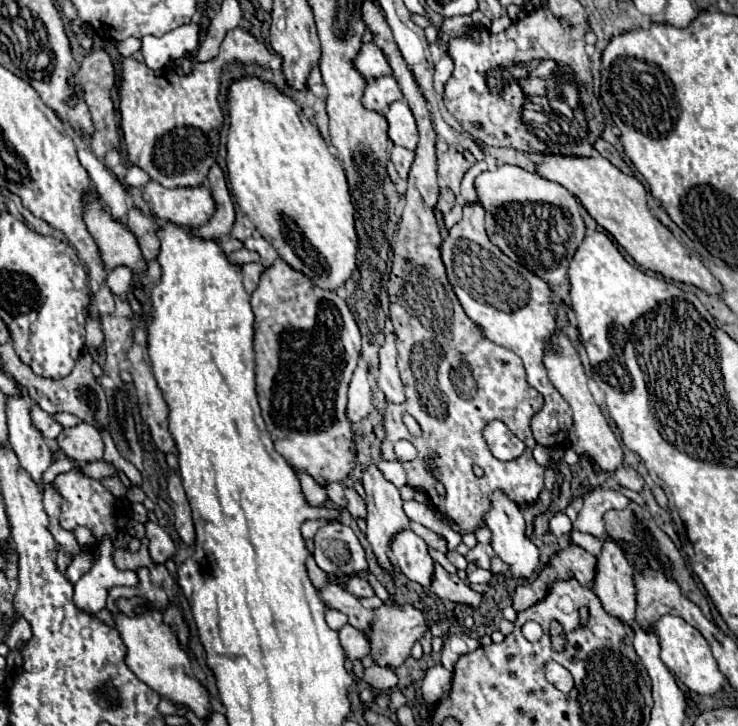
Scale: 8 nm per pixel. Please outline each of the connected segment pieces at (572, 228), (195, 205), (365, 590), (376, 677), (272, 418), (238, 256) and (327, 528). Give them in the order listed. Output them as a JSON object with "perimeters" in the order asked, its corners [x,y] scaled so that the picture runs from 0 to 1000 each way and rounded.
{"perimeters":[[[[680,227],[645,244],[645,263],[659,288],[659,318],[669,337],[694,360],[707,362],[756,401],[767,384],[772,357],[791,329],[794,310],[786,296],[783,274],[759,252],[743,249],[699,227]]],[[[203,249],[192,266],[217,302],[260,315],[274,313],[293,291],[293,280],[279,255],[225,260],[217,252]]],[[[477,795],[477,798],[472,800],[469,811],[472,811],[480,822],[485,822],[485,825],[491,825],[491,822],[504,822],[504,820],[507,820],[507,811],[501,809],[501,803],[493,800],[493,798],[488,798],[488,795]]],[[[501,916],[493,921],[493,938],[501,941],[512,952],[528,952],[537,946],[539,933],[528,919],[515,919],[515,916]]],[[[379,354],[355,376],[350,395],[339,409],[339,420],[347,434],[347,541],[358,583],[371,607],[371,618],[390,635],[396,646],[417,652],[431,668],[466,663],[482,643],[480,594],[469,572],[469,541],[491,478],[488,453],[477,428],[455,406],[455,401],[425,395],[412,376],[398,373]]],[[[325,343],[312,348],[312,360],[314,362],[331,362],[331,360],[352,360],[352,351],[347,346],[336,346],[336,343]]],[[[444,720],[425,737],[425,770],[444,789],[469,789],[499,784],[493,753],[482,734],[463,720]]]]}

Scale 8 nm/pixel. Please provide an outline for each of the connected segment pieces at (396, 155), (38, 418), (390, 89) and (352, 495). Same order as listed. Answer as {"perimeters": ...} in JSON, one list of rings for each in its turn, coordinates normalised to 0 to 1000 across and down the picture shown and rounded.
{"perimeters":[[[[537,200],[537,202],[531,205],[531,211],[528,211],[528,219],[531,219],[539,241],[542,241],[545,247],[550,247],[550,244],[553,244],[553,236],[556,236],[556,227],[558,227],[558,222],[561,222],[561,211],[553,208],[553,205],[547,205],[547,202],[539,202],[539,200]]],[[[43,561],[43,585],[60,599],[60,605],[65,607],[73,607],[81,594],[84,594],[84,585],[79,580],[70,577],[70,572],[65,572],[62,566],[57,566],[54,561]]],[[[515,106],[515,109],[499,109],[499,120],[493,125],[491,142],[499,150],[507,150],[512,156],[526,153],[526,145],[534,139],[545,139],[547,131],[542,131],[542,117],[534,106]]],[[[469,671],[469,685],[472,685],[472,707],[480,712],[480,715],[496,715],[496,693],[493,687],[477,674],[477,671]]]]}

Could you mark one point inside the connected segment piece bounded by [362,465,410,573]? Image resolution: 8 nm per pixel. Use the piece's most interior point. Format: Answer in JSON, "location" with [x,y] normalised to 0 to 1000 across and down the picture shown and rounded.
{"location":[523,715]}

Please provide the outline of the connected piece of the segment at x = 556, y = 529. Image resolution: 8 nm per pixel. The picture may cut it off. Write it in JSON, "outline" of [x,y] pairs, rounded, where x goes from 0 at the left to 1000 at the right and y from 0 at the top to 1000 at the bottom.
{"outline":[[[753,707],[748,715],[745,715],[745,731],[753,737],[753,740],[762,740],[767,734],[775,731],[775,720],[772,715],[764,709],[764,707]]]}

